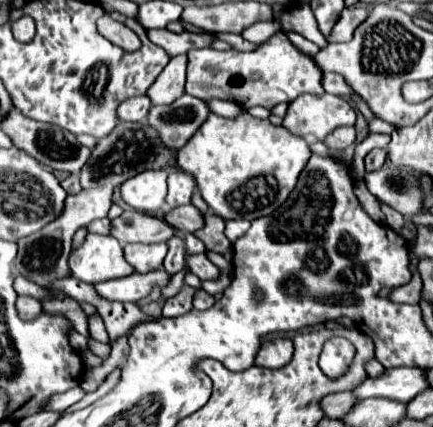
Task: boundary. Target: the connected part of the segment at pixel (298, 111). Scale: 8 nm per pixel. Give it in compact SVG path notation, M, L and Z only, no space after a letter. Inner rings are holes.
M303 94L289 104L283 128L295 136L311 134L317 140L325 140L339 126L355 126L355 118L353 106L341 96Z

